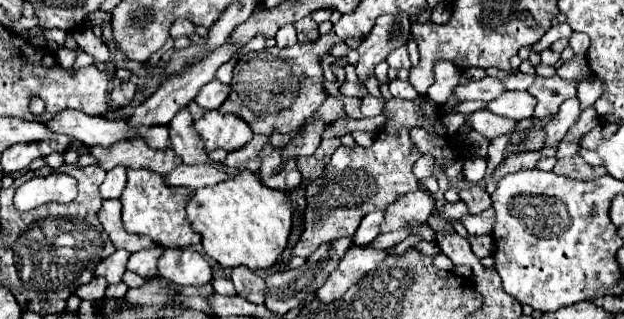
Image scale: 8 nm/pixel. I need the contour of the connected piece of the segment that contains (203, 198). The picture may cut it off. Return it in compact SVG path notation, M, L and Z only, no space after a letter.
M246 169L228 181L198 189L188 201L186 213L194 231L202 235L206 255L222 267L244 265L252 271L272 267L286 249L292 229L290 197L284 191L264 187L264 183Z

